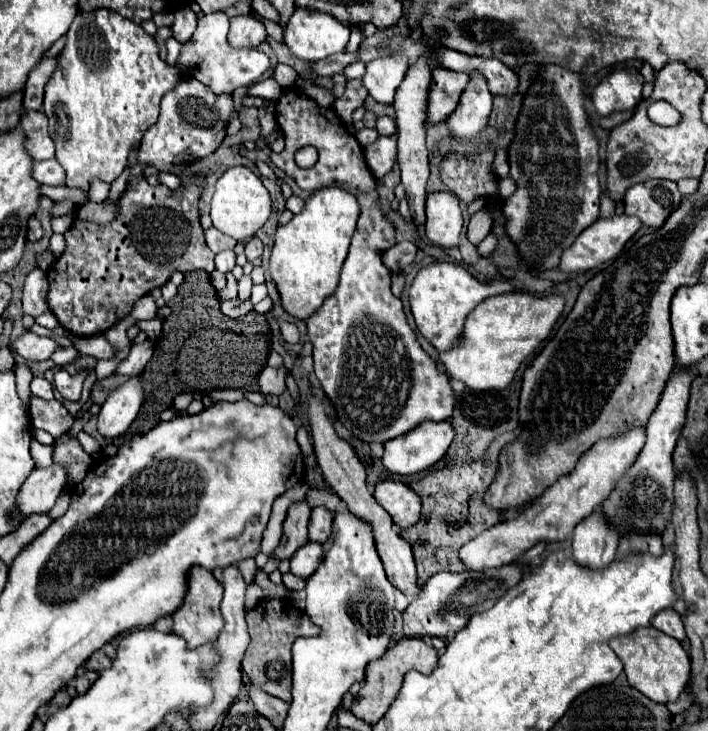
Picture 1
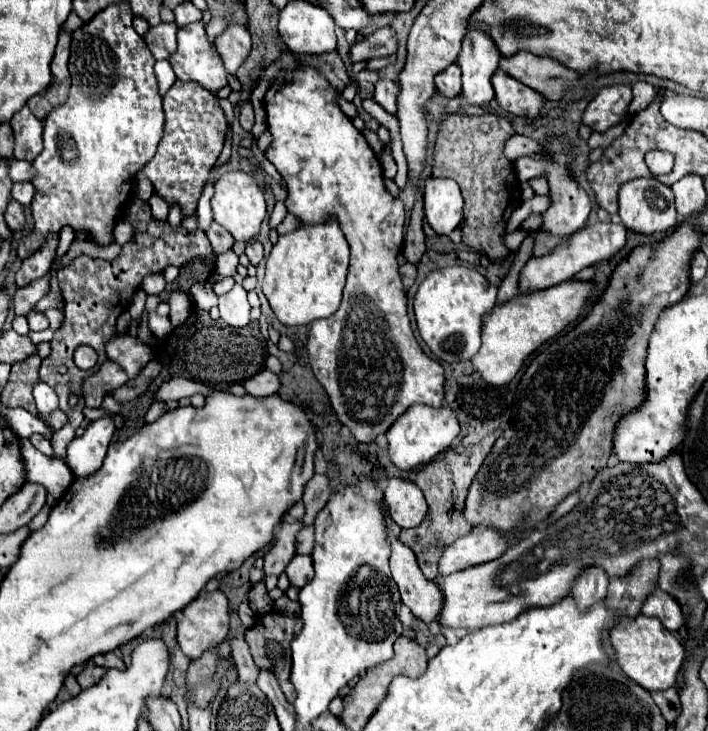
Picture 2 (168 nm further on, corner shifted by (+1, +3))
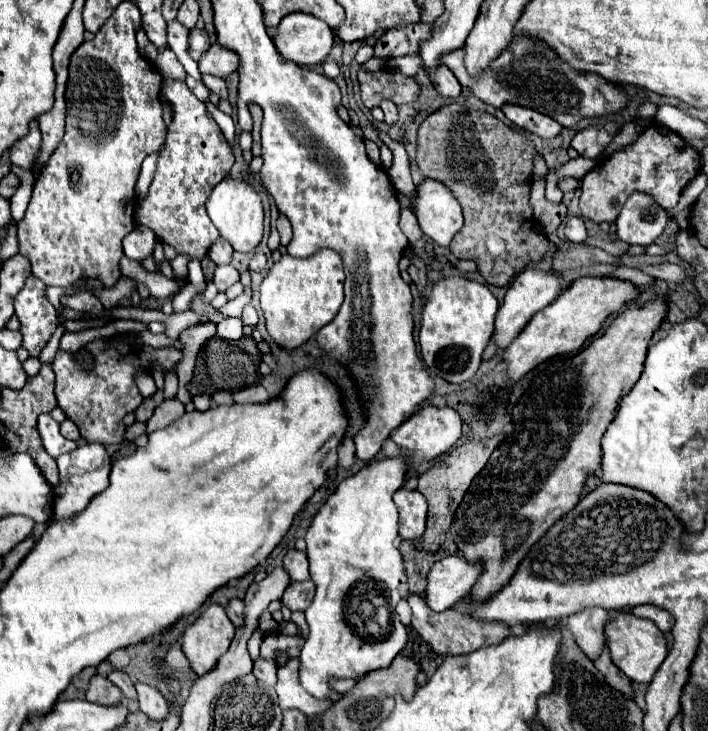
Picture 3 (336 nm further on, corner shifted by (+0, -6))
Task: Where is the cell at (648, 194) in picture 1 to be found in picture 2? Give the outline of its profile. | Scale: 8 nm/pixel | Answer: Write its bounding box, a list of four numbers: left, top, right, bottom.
[618,177,678,235]

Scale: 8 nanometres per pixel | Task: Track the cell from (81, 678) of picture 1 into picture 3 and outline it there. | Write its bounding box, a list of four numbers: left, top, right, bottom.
[87,676,121,704]

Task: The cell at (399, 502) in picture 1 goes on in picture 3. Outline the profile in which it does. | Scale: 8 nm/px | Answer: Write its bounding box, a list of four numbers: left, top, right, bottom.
[393,488,427,540]

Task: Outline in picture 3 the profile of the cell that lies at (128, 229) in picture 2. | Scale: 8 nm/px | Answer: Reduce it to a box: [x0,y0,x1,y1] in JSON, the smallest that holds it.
[123,226,155,262]

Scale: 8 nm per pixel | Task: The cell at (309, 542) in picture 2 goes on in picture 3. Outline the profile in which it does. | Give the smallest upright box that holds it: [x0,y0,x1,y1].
[283,550,309,582]

